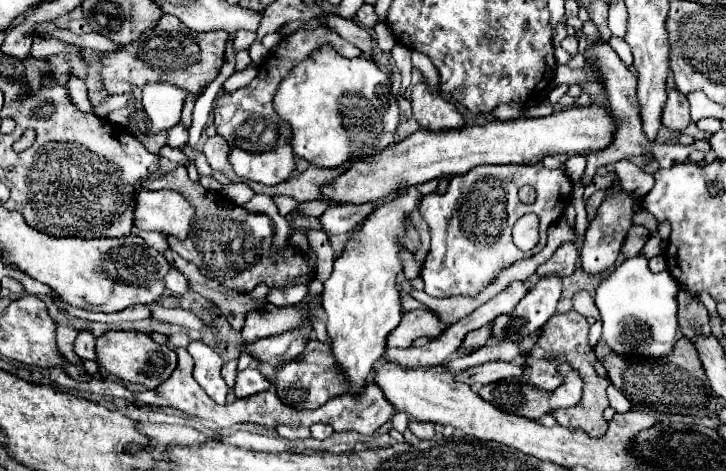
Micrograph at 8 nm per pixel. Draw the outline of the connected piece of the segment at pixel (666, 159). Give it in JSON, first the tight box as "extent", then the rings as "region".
{"extent":[580,42,710,186],"region":[[[608,42],[604,44],[594,44],[592,48],[586,50],[584,54],[586,60],[596,60],[596,66],[600,68],[600,76],[604,78],[604,86],[608,90],[608,100],[610,100],[610,110],[612,110],[612,116],[614,116],[614,122],[616,122],[616,132],[614,132],[614,140],[610,142],[610,146],[602,148],[602,150],[596,150],[596,152],[590,152],[586,156],[588,164],[586,164],[586,170],[580,178],[580,186],[588,186],[592,182],[592,178],[596,176],[596,170],[600,166],[612,166],[616,160],[622,160],[622,158],[630,158],[630,156],[652,156],[658,160],[658,164],[662,168],[670,168],[674,166],[676,162],[686,162],[688,160],[688,154],[692,150],[710,150],[710,144],[706,140],[696,140],[694,144],[658,144],[658,142],[652,142],[644,136],[642,132],[642,120],[640,120],[640,102],[638,102],[638,96],[636,96],[636,84],[638,84],[638,78],[636,74],[626,66],[622,64],[622,60],[618,58],[618,54],[610,48]]]}

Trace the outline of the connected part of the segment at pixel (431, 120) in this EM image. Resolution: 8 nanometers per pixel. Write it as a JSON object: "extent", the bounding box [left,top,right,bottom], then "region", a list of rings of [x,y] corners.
{"extent":[412,82,466,132],"region":[[[424,82],[412,90],[412,110],[420,128],[428,132],[456,130],[466,126],[464,116],[456,110],[456,106],[444,100],[440,94],[434,94]]]}

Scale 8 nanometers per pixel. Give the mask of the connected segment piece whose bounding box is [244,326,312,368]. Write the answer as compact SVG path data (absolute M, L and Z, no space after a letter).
M302 326L298 330L284 332L280 336L244 344L244 352L248 352L256 362L270 364L272 368L280 368L302 354L310 332L312 332L312 326Z

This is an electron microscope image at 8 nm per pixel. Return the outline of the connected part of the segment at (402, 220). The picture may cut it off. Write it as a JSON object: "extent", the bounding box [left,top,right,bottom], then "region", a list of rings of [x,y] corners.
{"extent":[322,182,438,394],"region":[[[438,182],[404,186],[374,206],[358,230],[354,230],[354,236],[346,242],[342,254],[334,262],[330,278],[324,282],[322,308],[328,314],[332,352],[350,382],[351,394],[358,394],[366,386],[374,364],[384,354],[386,336],[400,324],[402,304],[396,288],[396,276],[404,270],[400,262],[400,252],[404,246],[400,240],[406,234],[406,222],[410,220],[410,214],[418,210],[422,198],[434,192],[436,186]]]}

